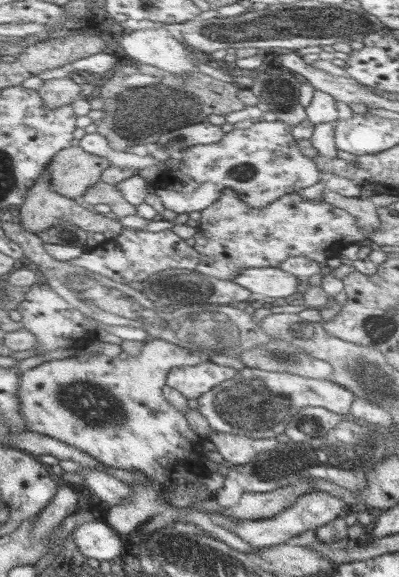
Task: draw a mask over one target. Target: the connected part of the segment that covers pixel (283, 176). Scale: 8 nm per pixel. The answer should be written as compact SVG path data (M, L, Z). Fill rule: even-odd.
M258 120L256 123L253 123L250 128L247 128L247 130L231 130L230 132L227 132L227 134L224 134L223 138L221 138L221 140L219 140L217 143L191 146L186 150L183 150L180 154L176 155L180 160L180 166L178 166L178 168L171 168L167 174L163 172L163 176L159 178L158 182L155 182L154 194L161 199L165 209L173 211L177 214L188 214L190 212L200 212L207 206L213 205L213 202L216 202L222 196L223 191L225 190L232 191L237 196L237 199L239 199L240 202L243 202L249 209L261 209L262 207L267 207L271 202L278 200L281 198L281 196L285 196L285 194L297 193L302 189L314 186L320 179L319 171L316 168L313 160L309 160L300 154L295 140L293 140L291 136L291 131L291 127L278 121L265 122Z

